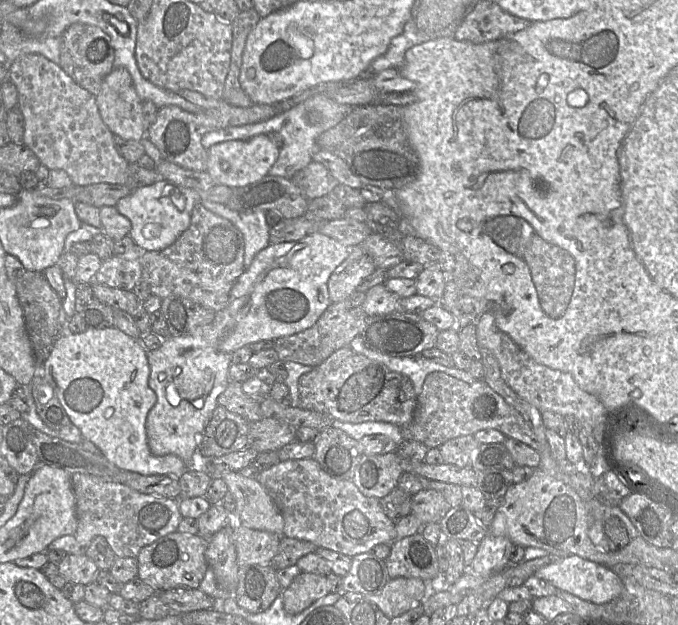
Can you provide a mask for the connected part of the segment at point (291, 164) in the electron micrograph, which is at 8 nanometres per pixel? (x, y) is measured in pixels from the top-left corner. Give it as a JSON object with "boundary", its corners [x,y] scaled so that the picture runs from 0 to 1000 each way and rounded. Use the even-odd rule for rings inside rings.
{"boundary":[[[466,150],[392,194],[311,210],[301,216],[298,230],[307,240],[317,230],[338,224],[364,224],[382,214],[412,213],[419,222],[417,234],[397,278],[431,286],[463,258],[463,246],[473,238],[468,230],[472,216],[500,198],[519,174],[521,171],[500,166],[478,150]]]}

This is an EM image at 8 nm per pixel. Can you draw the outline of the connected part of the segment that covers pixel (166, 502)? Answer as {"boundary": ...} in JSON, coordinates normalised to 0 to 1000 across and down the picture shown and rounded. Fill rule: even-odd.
{"boundary":[[[105,760],[111,792],[112,866],[125,878],[136,862],[150,858],[173,891],[202,893],[206,880],[235,861],[263,850],[268,824],[263,798],[206,789],[183,774],[152,768],[137,760]]]}

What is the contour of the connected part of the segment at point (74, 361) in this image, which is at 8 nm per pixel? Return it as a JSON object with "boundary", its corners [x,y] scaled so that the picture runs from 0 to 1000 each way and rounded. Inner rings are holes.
{"boundary":[[[170,523],[90,536],[60,586],[60,598],[80,622],[105,677],[119,690],[122,701],[137,707],[156,734],[176,750],[214,762],[246,758],[261,763],[277,752],[270,736],[257,726],[229,730],[221,723],[215,670],[230,646],[232,634],[218,616],[221,586],[217,560],[206,544],[193,541]]]}

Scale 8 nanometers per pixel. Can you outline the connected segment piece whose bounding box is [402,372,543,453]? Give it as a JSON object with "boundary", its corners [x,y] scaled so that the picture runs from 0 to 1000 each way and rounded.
{"boundary":[[[637,595],[627,605],[617,632],[615,653],[608,677],[599,685],[599,701],[622,707],[631,717],[649,715],[664,702],[699,696],[714,686],[732,686],[792,720],[801,720],[783,683],[761,653],[732,629],[714,608],[687,613],[655,595]]]}

